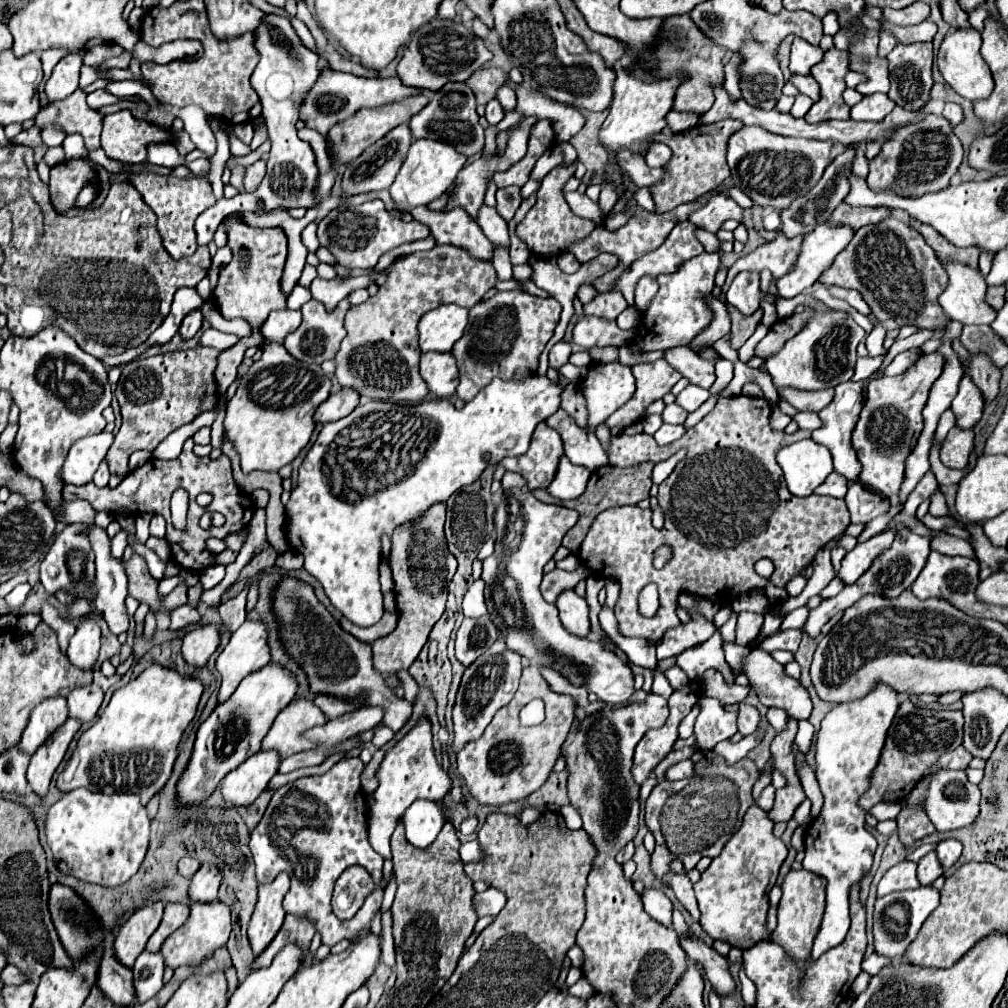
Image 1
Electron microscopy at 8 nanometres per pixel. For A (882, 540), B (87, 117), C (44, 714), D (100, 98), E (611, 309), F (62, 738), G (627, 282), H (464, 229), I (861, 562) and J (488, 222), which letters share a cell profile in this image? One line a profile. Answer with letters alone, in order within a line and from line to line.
A I
B
C
D
E
F
G
H
J

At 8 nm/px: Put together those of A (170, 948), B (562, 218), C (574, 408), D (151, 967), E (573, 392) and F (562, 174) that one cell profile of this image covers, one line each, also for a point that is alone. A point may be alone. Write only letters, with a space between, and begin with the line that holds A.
A
B F
C E
D

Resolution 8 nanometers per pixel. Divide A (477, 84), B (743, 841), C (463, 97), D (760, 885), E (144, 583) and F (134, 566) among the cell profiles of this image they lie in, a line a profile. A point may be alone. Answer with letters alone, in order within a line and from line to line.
A
B D
C
E F

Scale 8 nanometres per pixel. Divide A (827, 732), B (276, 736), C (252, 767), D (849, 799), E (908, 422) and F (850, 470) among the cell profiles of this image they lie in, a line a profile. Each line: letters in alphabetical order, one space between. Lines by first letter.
A D
B
C
E
F

